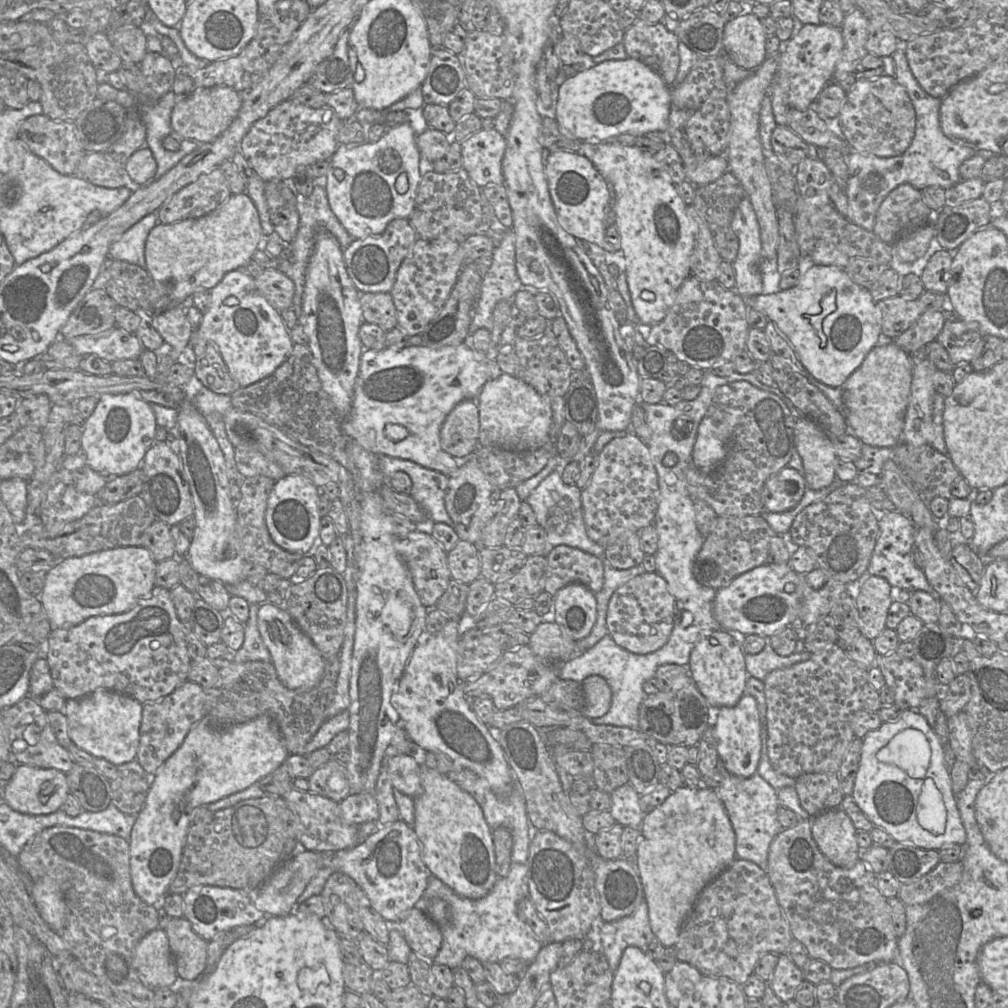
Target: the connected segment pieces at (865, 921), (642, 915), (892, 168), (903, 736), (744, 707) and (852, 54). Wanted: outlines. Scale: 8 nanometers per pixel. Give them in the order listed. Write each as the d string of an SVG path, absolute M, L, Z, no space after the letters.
M801 819L796 826L782 829L773 839L767 874L792 937L806 947L811 958L826 962L832 969L850 969L871 961L891 963L897 957L899 938L892 925L888 900L877 887L877 874L861 860L851 868L841 868L830 862L812 837L811 819Z
M645 899L629 916L612 922L598 921L595 936L598 948L614 973L620 964L623 951L628 946L638 947L646 953L656 937L650 926Z
M904 45L892 54L895 79L907 91L915 112L916 129L911 145L900 156L879 157L873 154L851 151L846 156L849 177L845 187L848 199L847 219L852 223L873 231L878 208L887 195L897 186L908 183L920 191L928 186L950 189L960 180L959 168L977 152L967 143L957 142L947 137L940 125L941 99L929 95L915 79L904 51Z
M906 729L878 751L877 759L898 766L911 778L923 778L930 766L931 747L923 732Z
M745 694L734 707L721 707L712 720L716 749L719 758L729 773L738 777L751 777L757 773L761 758L761 723L757 702Z
M860 9L846 14L841 26L843 37L843 51L836 64L832 82L837 82L843 77L853 74L859 62L868 54L866 41L868 37L869 19Z

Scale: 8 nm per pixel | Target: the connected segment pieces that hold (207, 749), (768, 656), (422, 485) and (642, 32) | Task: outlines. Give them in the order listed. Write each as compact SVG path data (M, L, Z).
M260 715L244 723L217 727L207 718L197 722L187 733L179 748L162 764L151 777L145 804L138 813L131 830L130 875L136 895L148 905L155 904L168 892L181 861L189 829L189 814L193 808L209 804L257 784L262 778L280 767L287 757L280 731L268 715Z
M770 638L764 649L758 654L745 653L746 669L750 676L764 680L768 673L775 669L786 668L793 664L806 661L811 654L804 650L800 653L792 653L789 656L778 655L770 644Z
M378 455L377 464L384 475L389 478L397 471L410 476L412 488L410 496L421 506L429 522L442 522L453 527L453 521L445 508L445 493L449 476L439 471L425 468L411 460Z
M640 16L624 31L622 44L628 57L637 59L656 71L668 86L672 86L677 76L680 56L679 39L662 22L649 23Z

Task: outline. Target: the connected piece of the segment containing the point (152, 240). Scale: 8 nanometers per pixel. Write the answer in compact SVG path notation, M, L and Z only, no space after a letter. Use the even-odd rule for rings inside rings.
M246 193L231 196L213 212L199 218L186 219L172 224L159 223L150 231L145 245L145 261L148 273L156 281L171 287L174 305L182 301L198 289L215 287L227 272L237 270L246 265L253 257L264 234L260 225L258 211Z

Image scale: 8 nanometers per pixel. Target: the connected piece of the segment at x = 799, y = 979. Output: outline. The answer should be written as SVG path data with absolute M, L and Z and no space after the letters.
M787 953L779 955L774 974L768 984L783 1003L794 1000L795 993L803 982L802 970Z

